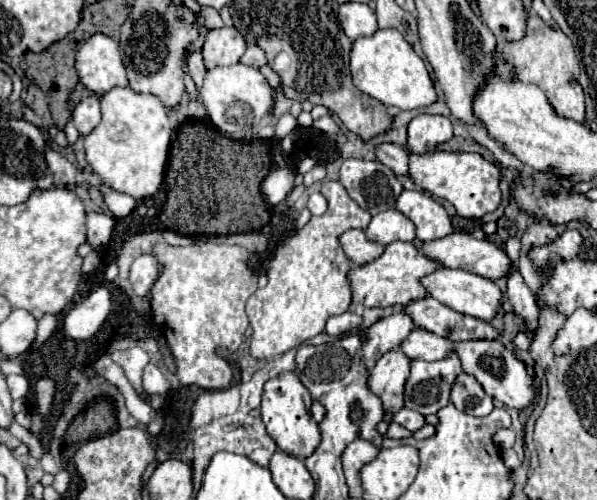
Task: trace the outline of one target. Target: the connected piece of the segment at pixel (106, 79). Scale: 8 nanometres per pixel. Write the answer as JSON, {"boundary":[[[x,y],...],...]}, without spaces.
{"boundary":[[[94,34],[76,52],[76,74],[84,88],[94,94],[106,94],[114,86],[128,84],[120,48],[104,34]]]}

